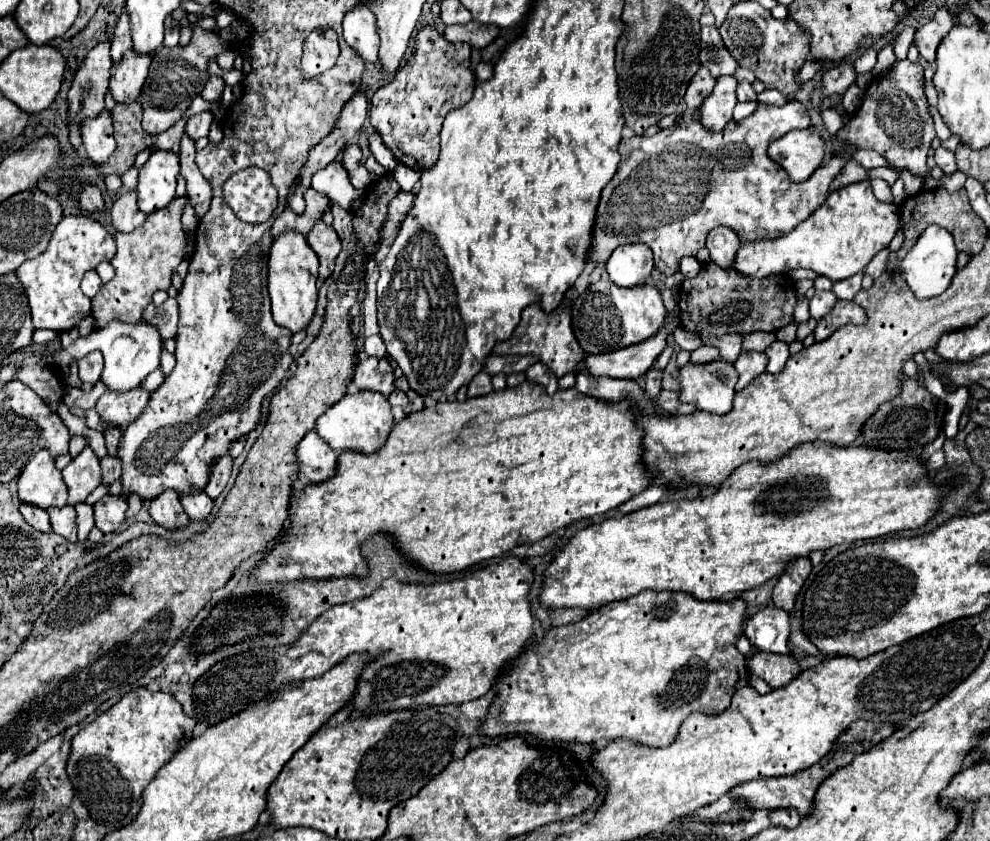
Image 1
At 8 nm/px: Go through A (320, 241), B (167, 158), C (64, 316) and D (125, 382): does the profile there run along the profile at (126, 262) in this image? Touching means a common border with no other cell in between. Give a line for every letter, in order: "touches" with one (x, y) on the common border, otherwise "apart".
A: apart
B: touches (162, 207)
C: touches (115, 245)
D: touches (118, 320)

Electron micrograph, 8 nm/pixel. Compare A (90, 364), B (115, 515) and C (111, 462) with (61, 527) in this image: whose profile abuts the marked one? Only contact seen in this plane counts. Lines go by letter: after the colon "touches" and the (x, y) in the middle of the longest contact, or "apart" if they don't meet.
A: apart
B: apart
C: apart

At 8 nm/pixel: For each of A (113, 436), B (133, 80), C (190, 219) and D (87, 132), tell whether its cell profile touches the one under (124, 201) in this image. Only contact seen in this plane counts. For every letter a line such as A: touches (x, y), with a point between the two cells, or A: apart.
A: apart
B: apart
C: apart
D: apart

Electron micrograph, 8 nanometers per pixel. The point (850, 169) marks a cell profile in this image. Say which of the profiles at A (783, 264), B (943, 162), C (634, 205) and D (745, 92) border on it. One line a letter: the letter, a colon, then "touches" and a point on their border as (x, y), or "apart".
A: touches (849, 184)
B: apart
C: touches (836, 175)
D: apart

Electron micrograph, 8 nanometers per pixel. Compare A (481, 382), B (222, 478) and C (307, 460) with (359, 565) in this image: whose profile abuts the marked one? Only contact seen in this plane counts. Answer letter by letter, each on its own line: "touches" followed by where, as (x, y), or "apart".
A: touches (480, 395)
B: apart
C: touches (333, 475)

